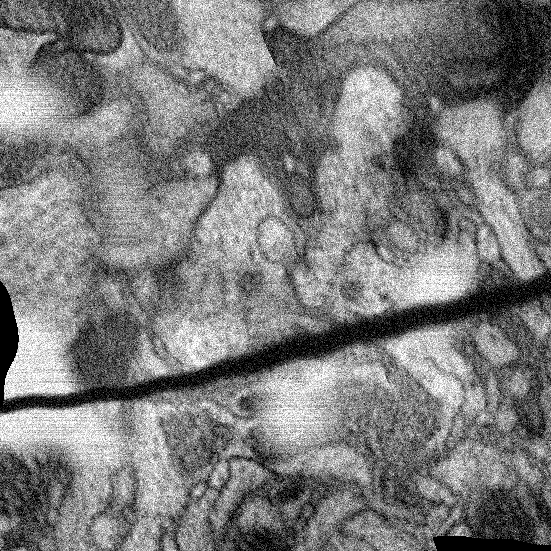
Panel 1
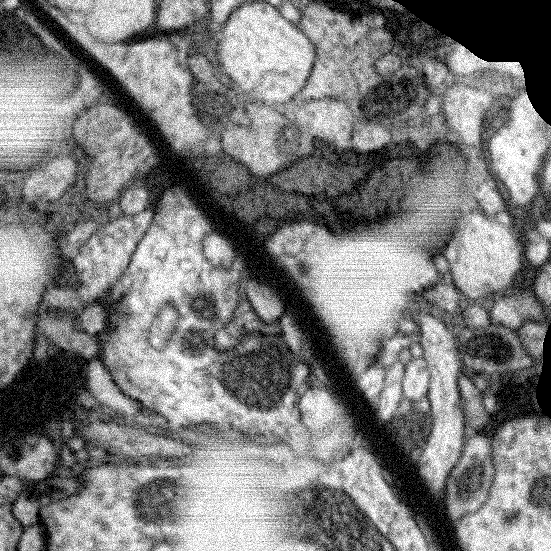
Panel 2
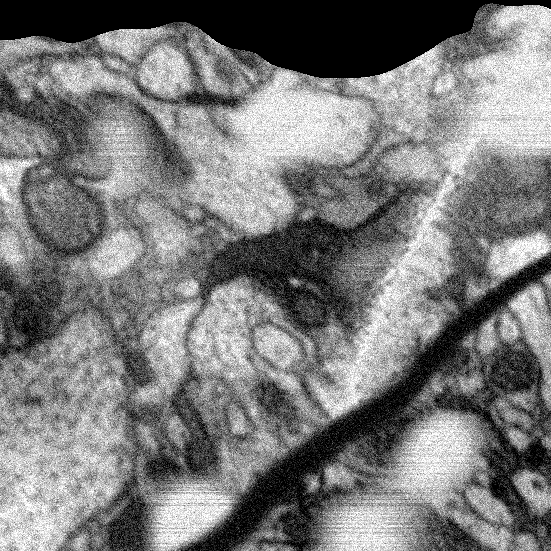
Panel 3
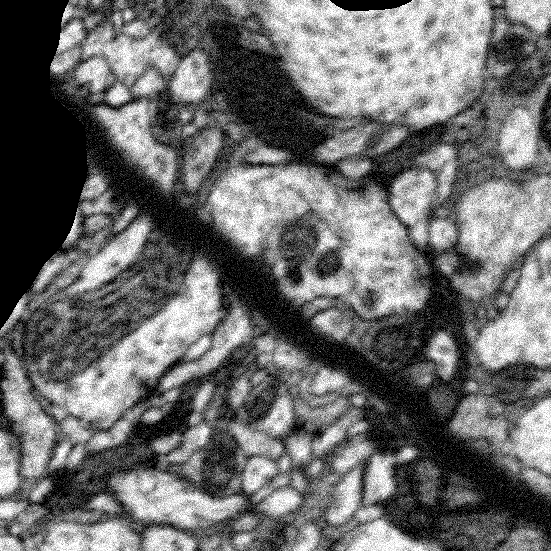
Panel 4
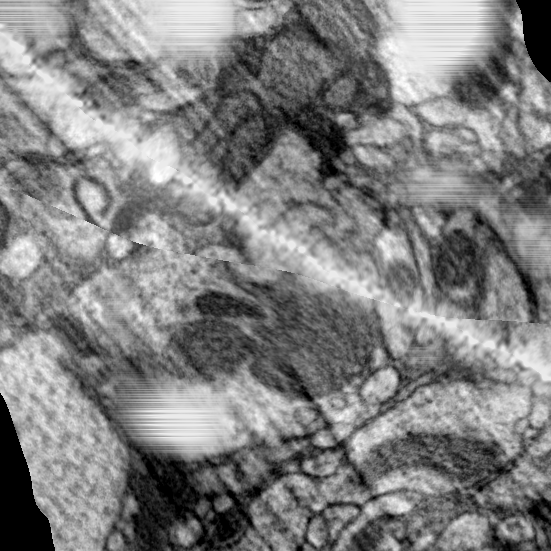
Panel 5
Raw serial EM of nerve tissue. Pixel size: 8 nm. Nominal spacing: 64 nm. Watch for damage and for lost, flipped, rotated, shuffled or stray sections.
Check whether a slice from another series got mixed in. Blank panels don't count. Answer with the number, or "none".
none

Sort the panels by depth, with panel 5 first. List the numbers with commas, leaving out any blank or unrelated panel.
5, 4, 2, 1, 3

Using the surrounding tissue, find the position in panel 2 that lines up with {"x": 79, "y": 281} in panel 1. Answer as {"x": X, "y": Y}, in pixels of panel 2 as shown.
{"x": 30, "y": 324}

